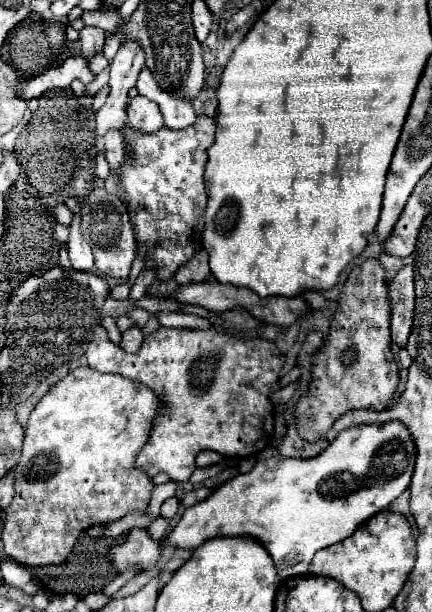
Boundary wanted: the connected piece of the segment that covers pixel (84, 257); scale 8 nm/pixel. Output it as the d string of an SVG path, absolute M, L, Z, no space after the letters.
M66 198L64 204L74 212L74 220L72 220L72 226L70 226L70 240L68 240L68 254L70 254L72 268L90 272L94 268L94 256L92 256L90 244L82 238L82 232L80 232L78 200L76 198Z

